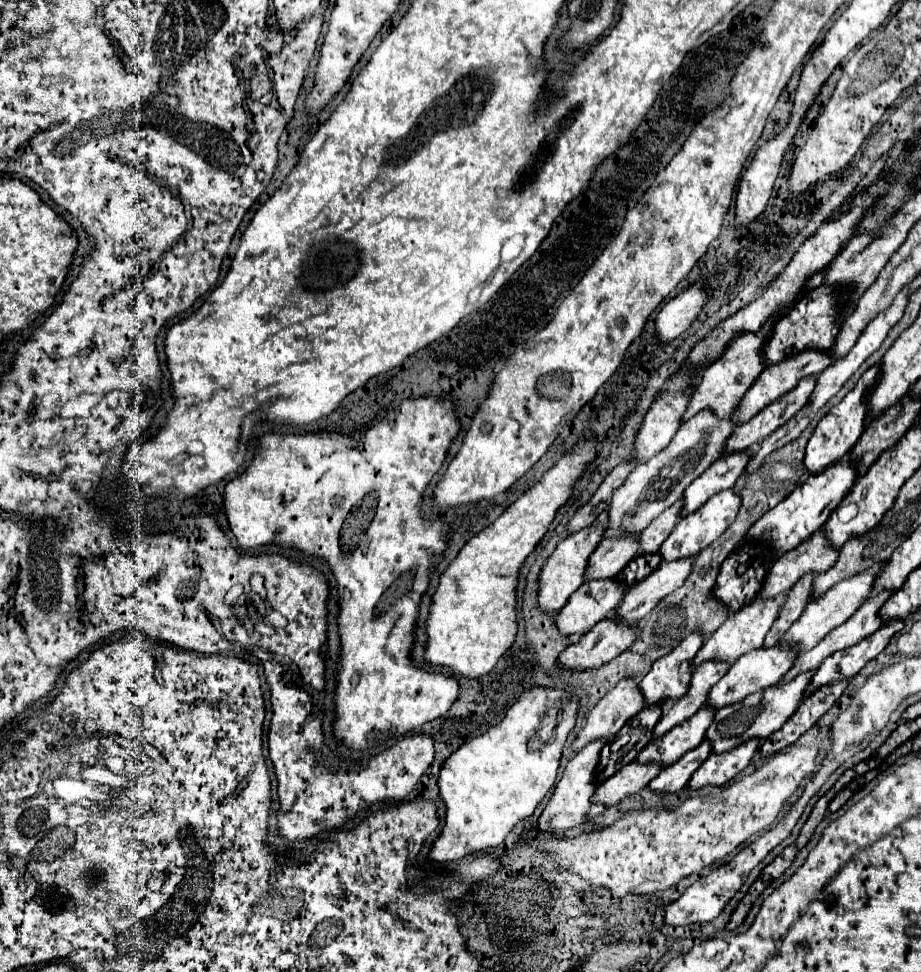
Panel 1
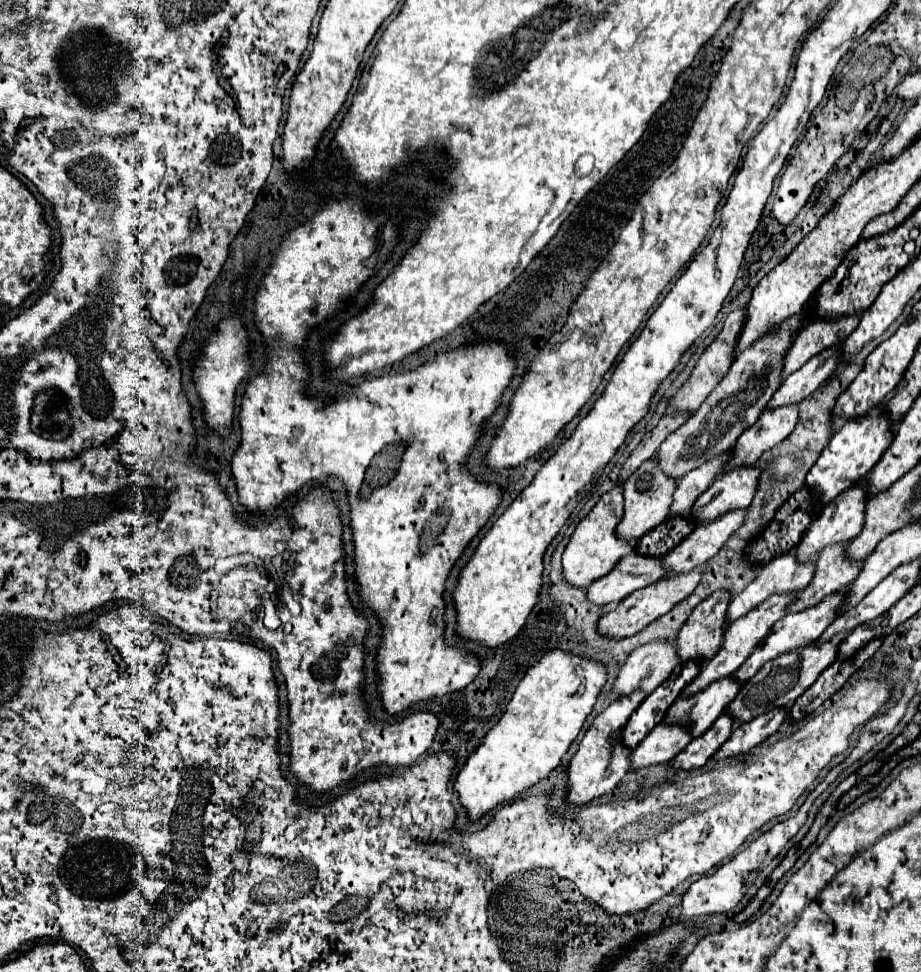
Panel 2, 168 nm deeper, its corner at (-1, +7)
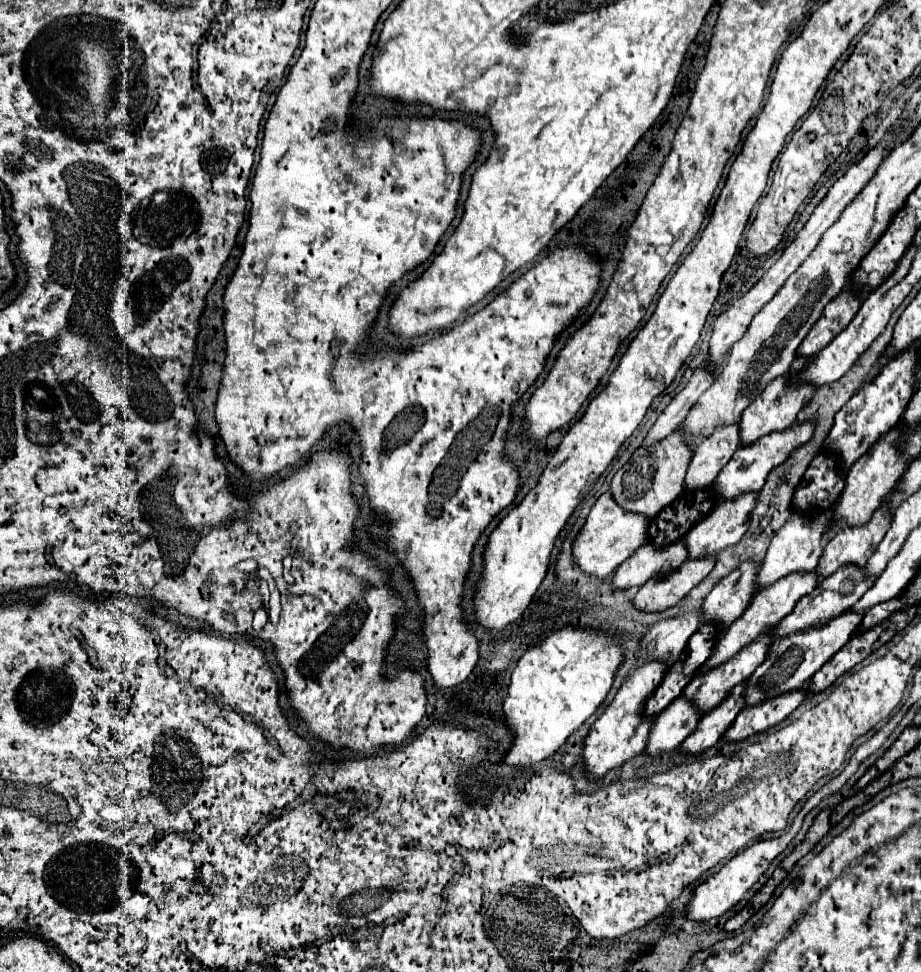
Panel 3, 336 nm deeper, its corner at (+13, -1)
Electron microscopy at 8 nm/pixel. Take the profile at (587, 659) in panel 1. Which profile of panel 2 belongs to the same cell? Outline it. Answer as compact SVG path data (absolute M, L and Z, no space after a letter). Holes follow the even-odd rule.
M686 573L686 577L664 577L654 585L648 585L644 589L630 593L626 599L622 599L618 603L618 607L614 611L604 613L604 617L598 623L600 635L612 637L612 639L622 639L622 637L630 637L630 635L638 633L654 619L666 615L678 601L686 599L698 587L698 583L700 583L700 573Z

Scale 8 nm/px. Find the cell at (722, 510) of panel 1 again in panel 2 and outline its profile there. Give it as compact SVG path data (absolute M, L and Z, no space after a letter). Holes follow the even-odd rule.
M746 465L720 475L694 503L690 511L692 519L696 523L708 523L732 509L748 507L758 491L758 481L760 467L756 465Z

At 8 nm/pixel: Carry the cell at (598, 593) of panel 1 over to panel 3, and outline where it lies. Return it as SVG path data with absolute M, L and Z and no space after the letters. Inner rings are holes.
M676 541L676 545L666 545L664 549L656 549L654 545L642 545L628 561L624 561L612 575L614 589L634 589L642 587L652 577L662 577L676 571L684 557L684 545Z

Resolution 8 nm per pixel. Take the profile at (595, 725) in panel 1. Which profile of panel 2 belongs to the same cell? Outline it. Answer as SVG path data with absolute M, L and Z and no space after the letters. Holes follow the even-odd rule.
M652 641L640 645L622 665L614 691L618 697L632 693L634 689L652 693L662 681L666 681L666 677L670 677L676 665L678 657L674 657L674 641Z

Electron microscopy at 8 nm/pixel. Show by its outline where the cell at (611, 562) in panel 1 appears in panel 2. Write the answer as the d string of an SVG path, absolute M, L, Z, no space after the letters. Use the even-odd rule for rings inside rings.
M648 459L644 461L624 483L624 517L622 523L618 525L618 535L624 537L626 541L634 543L644 537L652 527L656 527L658 523L662 523L664 519L668 519L668 511L672 505L672 495L674 489L678 487L678 481L670 475L666 475L660 467L658 467L658 459Z

